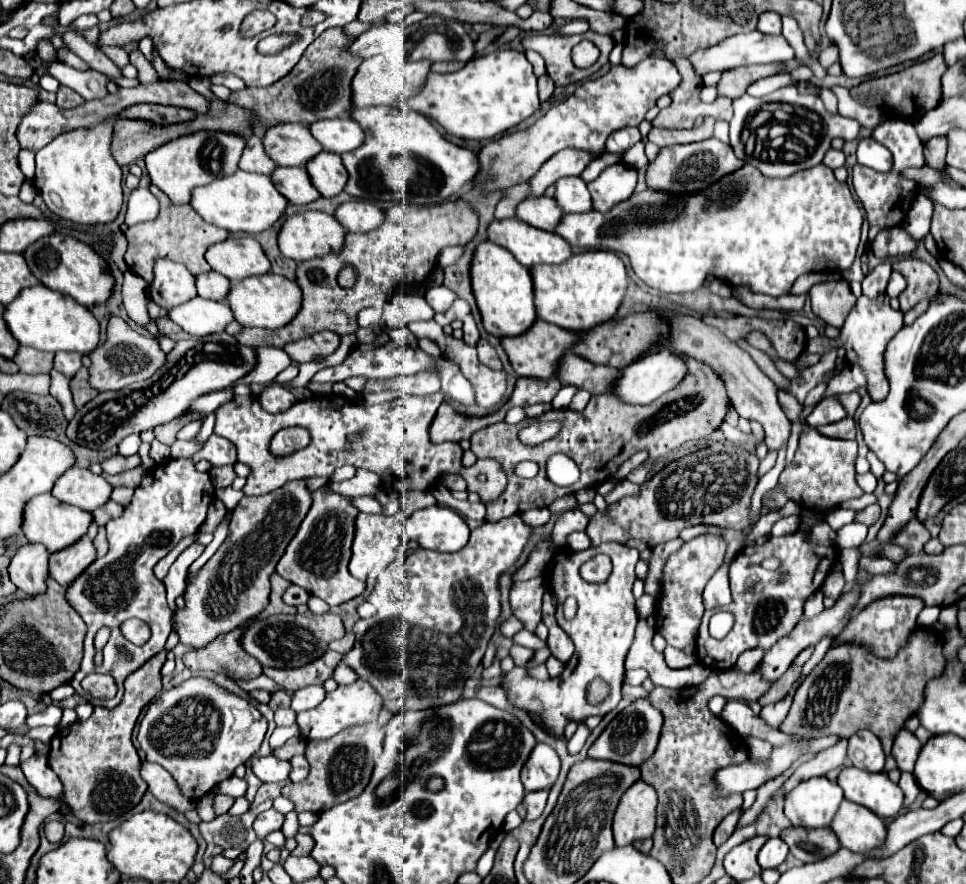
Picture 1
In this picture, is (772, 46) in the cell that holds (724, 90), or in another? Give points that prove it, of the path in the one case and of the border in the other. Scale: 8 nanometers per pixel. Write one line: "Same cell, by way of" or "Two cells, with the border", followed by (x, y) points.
Two cells, with the border (721, 74), (724, 71), (731, 71), (732, 69), (737, 69), (738, 67), (743, 66), (770, 64), (777, 62), (785, 62), (787, 64)

